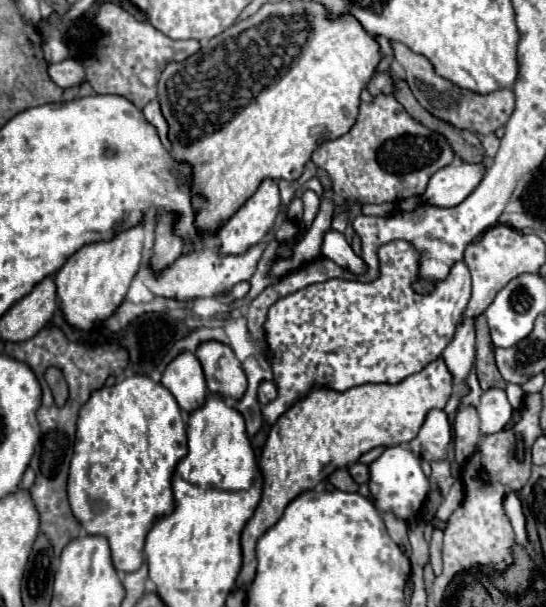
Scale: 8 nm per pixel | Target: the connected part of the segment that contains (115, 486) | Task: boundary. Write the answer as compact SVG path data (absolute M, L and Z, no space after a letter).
M180 353L168 363L168 369L168 375L176 375L176 399L162 383L146 375L130 375L112 387L94 391L78 417L68 477L70 507L90 535L104 535L110 541L114 567L122 573L140 569L150 527L174 509L172 473L186 455L182 411L190 413L202 407L208 395L204 373L194 353Z

